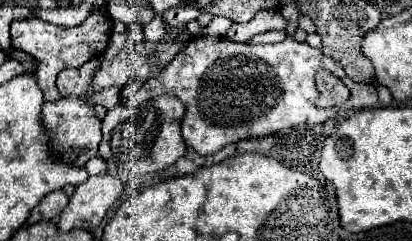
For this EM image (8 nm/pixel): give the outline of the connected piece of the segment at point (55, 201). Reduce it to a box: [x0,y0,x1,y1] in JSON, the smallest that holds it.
[27,190,69,224]

